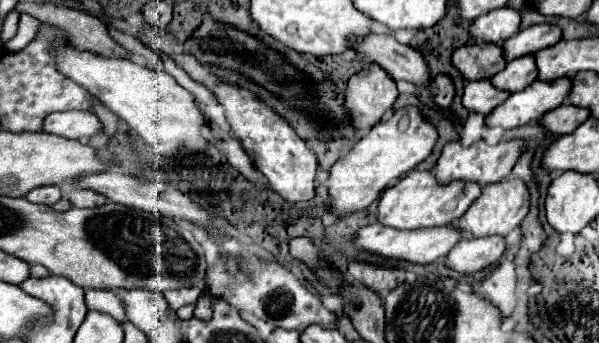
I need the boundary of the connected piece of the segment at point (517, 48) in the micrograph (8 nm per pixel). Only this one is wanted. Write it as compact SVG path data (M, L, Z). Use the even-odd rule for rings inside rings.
M533 24L529 28L519 30L511 40L503 42L507 62L525 54L535 54L551 44L557 44L563 38L563 32L555 24Z

